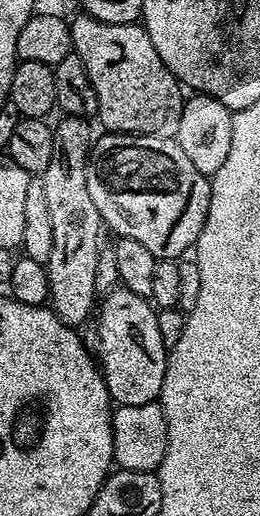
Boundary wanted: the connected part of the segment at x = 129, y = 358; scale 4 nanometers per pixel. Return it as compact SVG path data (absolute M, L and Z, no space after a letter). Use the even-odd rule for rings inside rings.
M120 285L114 287L105 300L100 300L95 315L97 347L101 350L99 366L105 377L110 400L117 407L158 402L163 389L167 348L163 337L159 337L157 311L146 296L131 293Z

